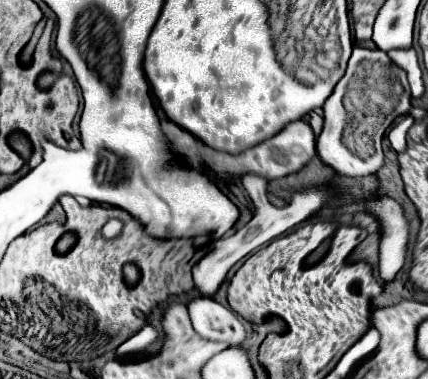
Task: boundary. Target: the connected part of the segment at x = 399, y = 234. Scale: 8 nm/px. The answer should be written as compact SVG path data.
M381 197L367 203L367 211L381 219L385 235L379 243L379 277L391 281L405 263L407 241L409 241L409 223L403 217L403 209L397 201Z

